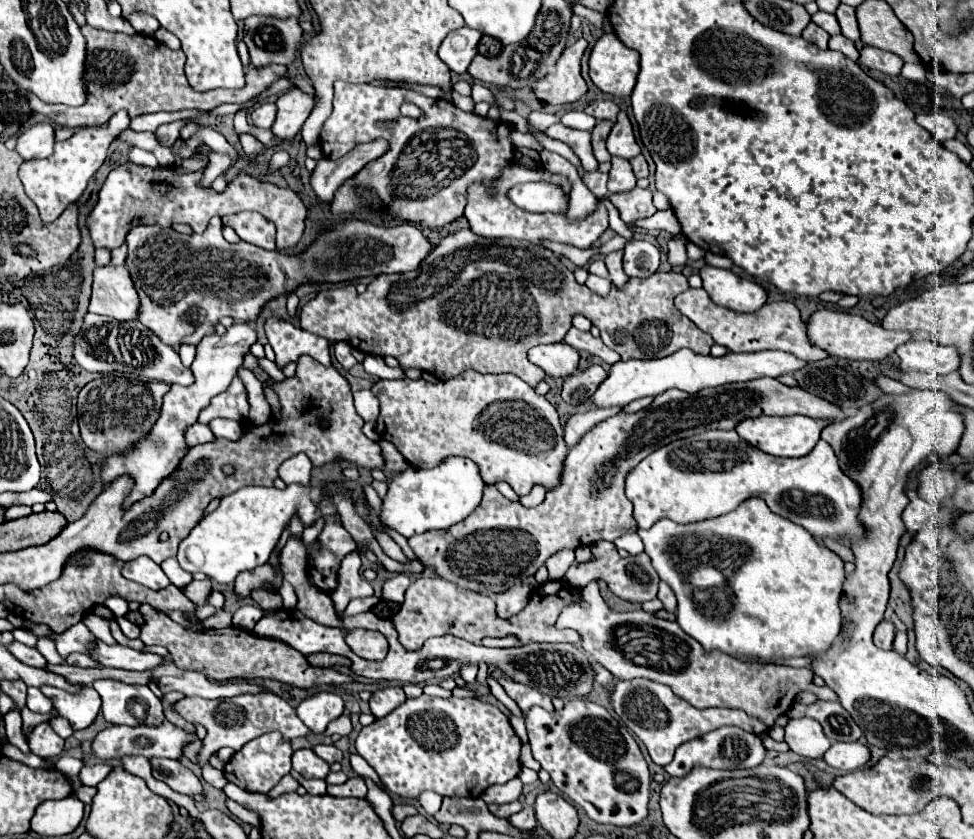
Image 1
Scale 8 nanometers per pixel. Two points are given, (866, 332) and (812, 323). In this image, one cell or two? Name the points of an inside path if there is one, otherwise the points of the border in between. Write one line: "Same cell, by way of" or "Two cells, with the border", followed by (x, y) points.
Same cell, by way of (836, 338)

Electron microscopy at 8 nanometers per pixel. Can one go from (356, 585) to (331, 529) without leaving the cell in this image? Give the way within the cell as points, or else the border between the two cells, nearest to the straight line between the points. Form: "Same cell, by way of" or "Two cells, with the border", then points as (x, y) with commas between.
Two cells, with the border (330, 594), (333, 594), (337, 589), (338, 569), (342, 559), (348, 553), (360, 550)

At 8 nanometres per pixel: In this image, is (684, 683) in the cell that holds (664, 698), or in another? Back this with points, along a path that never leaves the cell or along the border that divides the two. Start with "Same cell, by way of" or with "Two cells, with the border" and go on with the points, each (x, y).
Two cells, with the border (645, 679), (668, 685), (680, 699), (684, 699), (684, 701), (687, 701), (692, 707), (697, 709)

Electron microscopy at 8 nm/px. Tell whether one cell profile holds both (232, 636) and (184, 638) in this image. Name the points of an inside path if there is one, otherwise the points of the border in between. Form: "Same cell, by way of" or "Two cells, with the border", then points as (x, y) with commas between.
Same cell, by way of (228, 637)

